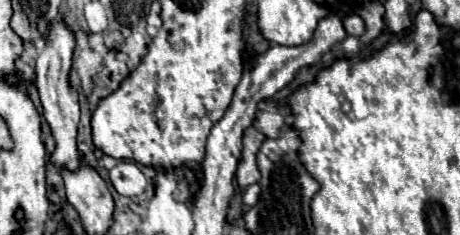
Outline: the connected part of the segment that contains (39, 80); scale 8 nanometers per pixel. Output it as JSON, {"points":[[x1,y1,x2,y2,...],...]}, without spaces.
{"points":[[54,23,46,35,46,47,36,59,36,87,44,107,44,119,50,125,52,137,56,141,56,149,50,155,50,161,58,171,78,169,80,165,80,153,76,147,80,107,78,107,78,91,70,85,72,61,74,61,74,35,70,29,64,27,64,23]]}

